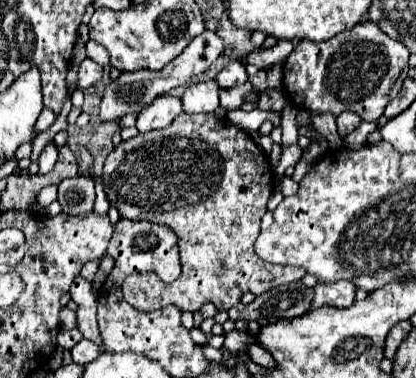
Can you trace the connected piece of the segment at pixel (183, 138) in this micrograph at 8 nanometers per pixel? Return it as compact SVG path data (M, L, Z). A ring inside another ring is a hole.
M180 113L166 129L138 133L136 137L122 141L108 155L102 181L108 201L118 207L120 217L166 225L178 238L182 273L172 285L164 285L155 273L139 274L124 281L124 299L138 311L156 311L166 305L176 305L182 311L198 311L206 301L212 301L218 311L226 311L236 305L246 291L260 295L276 285L292 283L306 275L304 269L280 267L256 257L254 241L260 233L266 201L274 191L274 169L264 151L244 129L218 119L214 113Z

